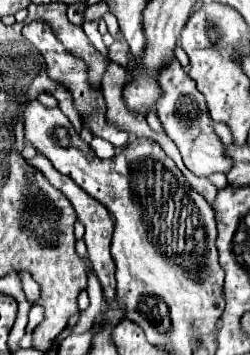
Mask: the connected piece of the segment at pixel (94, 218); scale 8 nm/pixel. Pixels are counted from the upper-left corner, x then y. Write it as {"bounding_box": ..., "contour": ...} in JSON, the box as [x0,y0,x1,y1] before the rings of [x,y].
{"bounding_box":[29,155,115,299],"contour":[[[37,155],[33,157],[29,163],[33,163],[33,167],[37,167],[43,175],[47,175],[47,179],[67,195],[67,199],[71,201],[71,205],[77,211],[77,219],[85,225],[85,243],[89,247],[89,261],[93,265],[95,275],[99,277],[101,285],[103,285],[103,295],[105,299],[115,299],[115,267],[113,267],[113,259],[109,253],[109,239],[113,235],[113,219],[109,219],[109,211],[105,211],[105,207],[101,207],[101,203],[97,203],[97,199],[93,199],[89,193],[81,191],[81,187],[77,187],[77,183],[73,183],[73,179],[69,179],[67,175],[59,173],[53,163],[49,163],[49,159],[45,155]]]}

